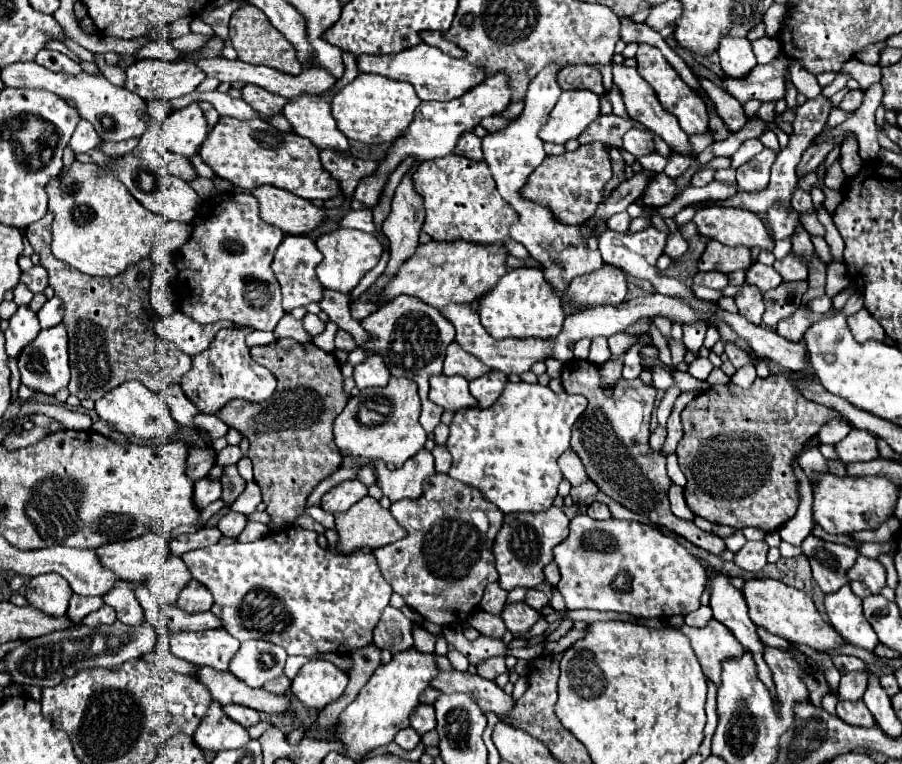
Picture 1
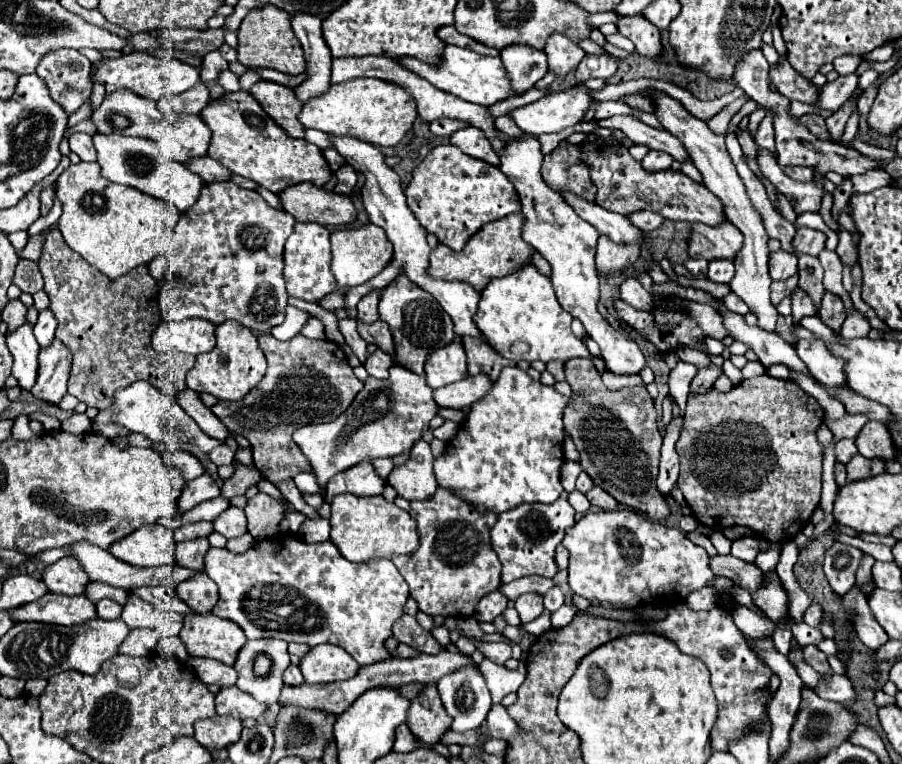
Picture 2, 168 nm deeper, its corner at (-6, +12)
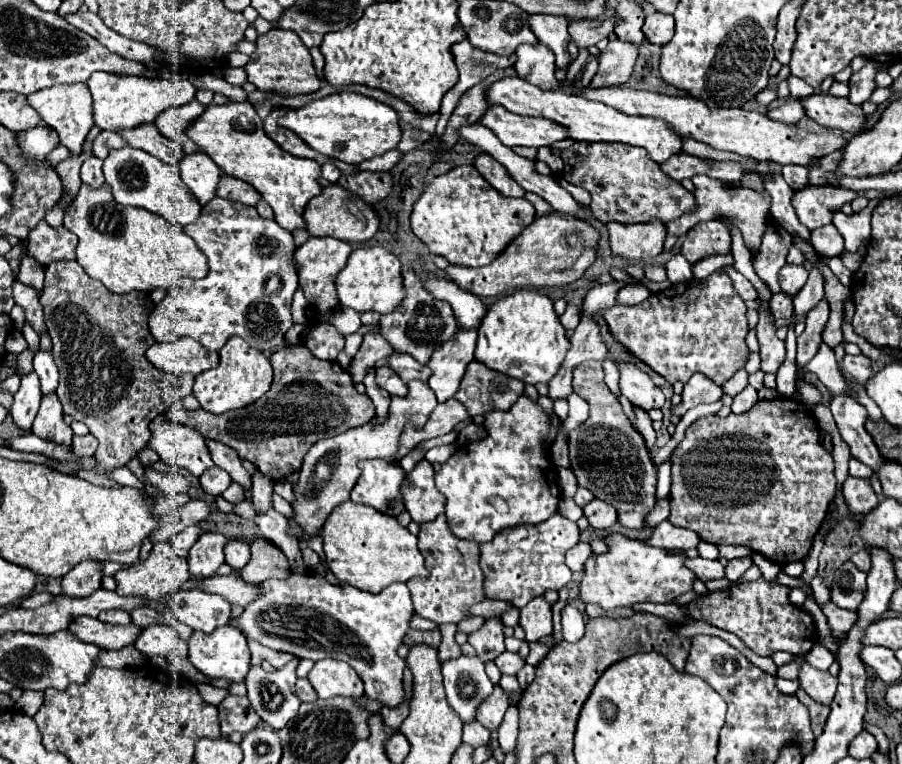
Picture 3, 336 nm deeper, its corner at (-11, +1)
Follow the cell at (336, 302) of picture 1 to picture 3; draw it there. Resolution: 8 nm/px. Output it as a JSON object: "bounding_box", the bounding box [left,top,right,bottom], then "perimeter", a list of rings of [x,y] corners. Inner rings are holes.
{"bounding_box":[387,351,431,383],"perimeter":[[[393,351],[393,353],[387,357],[387,365],[389,365],[391,369],[395,369],[395,373],[397,373],[405,383],[409,383],[411,379],[427,381],[429,375],[431,375],[431,369],[429,369],[427,365],[417,363],[417,361],[411,359],[407,353],[397,353],[397,351]]]}

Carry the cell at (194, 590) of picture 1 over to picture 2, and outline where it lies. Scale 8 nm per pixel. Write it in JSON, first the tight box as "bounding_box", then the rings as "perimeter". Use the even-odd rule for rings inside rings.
{"bounding_box":[176,572,218,614],"perimeter":[[[198,572],[194,578],[178,584],[176,594],[196,614],[210,612],[218,602],[218,586],[204,572]]]}

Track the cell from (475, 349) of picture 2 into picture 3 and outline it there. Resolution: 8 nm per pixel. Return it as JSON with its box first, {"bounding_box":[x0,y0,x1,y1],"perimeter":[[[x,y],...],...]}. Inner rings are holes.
{"bounding_box":[455,361,523,417],"perimeter":[[[471,361],[455,399],[467,405],[467,411],[475,417],[491,409],[509,409],[523,393],[523,387],[523,381],[489,369],[481,361]]]}

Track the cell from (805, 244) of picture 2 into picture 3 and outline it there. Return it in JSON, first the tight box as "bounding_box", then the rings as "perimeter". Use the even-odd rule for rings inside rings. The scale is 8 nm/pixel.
{"bounding_box":[811,225,843,259],"perimeter":[[[825,225],[823,229],[811,231],[811,245],[815,247],[815,251],[821,257],[829,259],[829,257],[841,255],[841,251],[843,251],[843,237],[835,229],[835,225]]]}

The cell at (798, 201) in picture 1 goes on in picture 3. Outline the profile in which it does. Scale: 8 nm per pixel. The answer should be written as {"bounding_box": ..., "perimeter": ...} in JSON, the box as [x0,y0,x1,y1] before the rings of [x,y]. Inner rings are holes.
{"bounding_box":[783,165,809,189],"perimeter":[[[785,165],[783,179],[791,189],[805,189],[809,185],[809,169],[803,165]]]}

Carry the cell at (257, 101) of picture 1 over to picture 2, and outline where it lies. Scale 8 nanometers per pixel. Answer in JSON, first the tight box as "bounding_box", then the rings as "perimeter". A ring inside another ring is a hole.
{"bounding_box":[250,80,304,138],"perimeter":[[[260,80],[250,88],[250,94],[290,138],[304,138],[304,126],[298,122],[298,112],[302,110],[302,104],[290,88],[276,82]]]}

